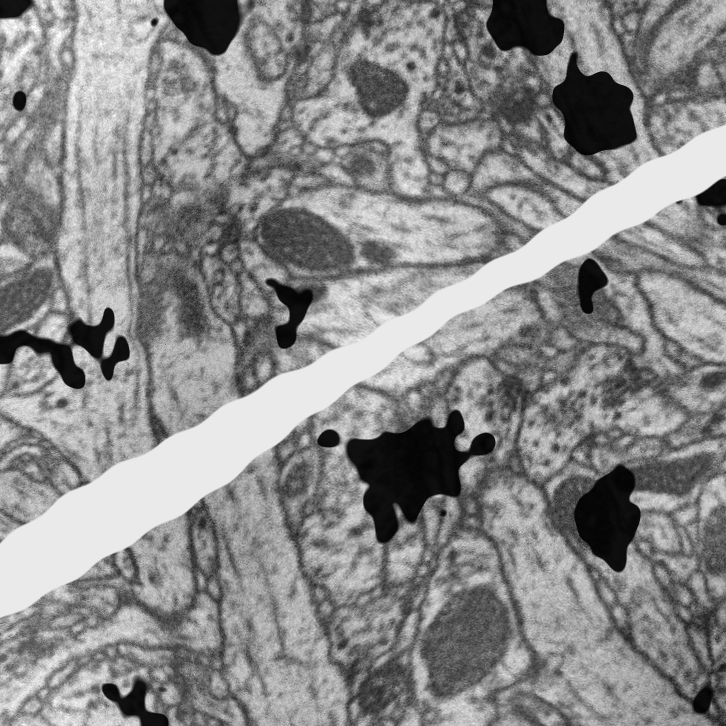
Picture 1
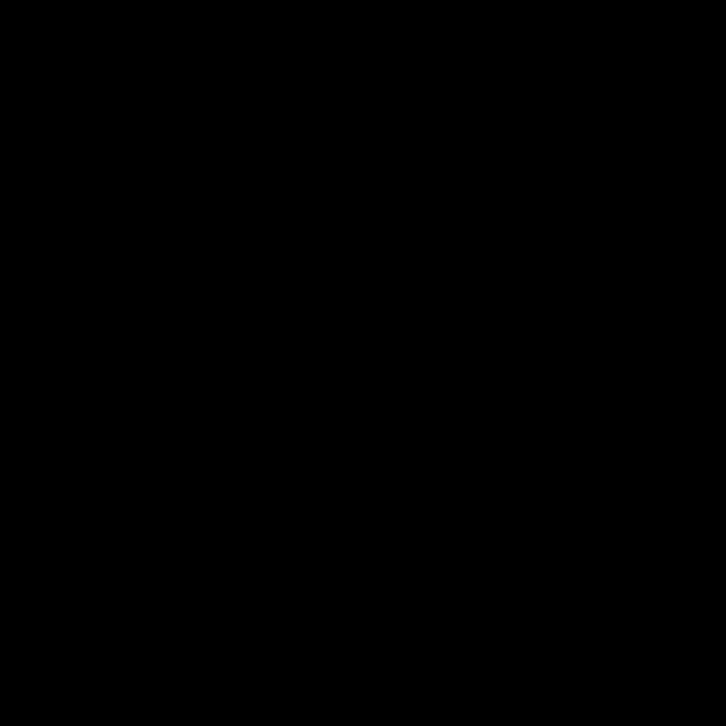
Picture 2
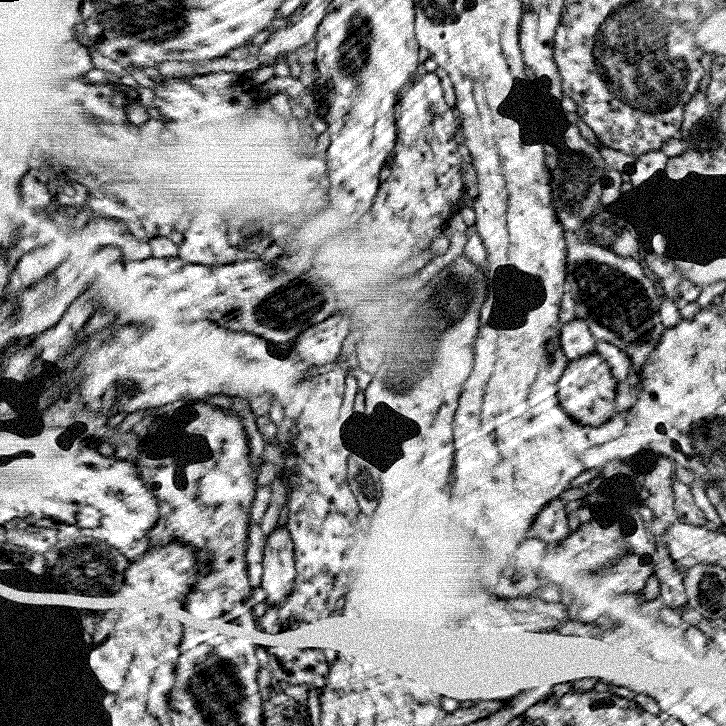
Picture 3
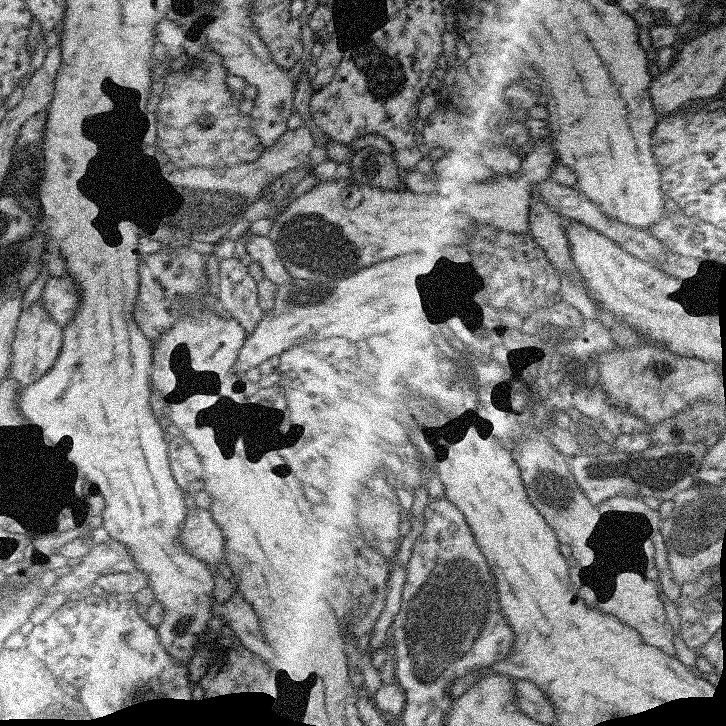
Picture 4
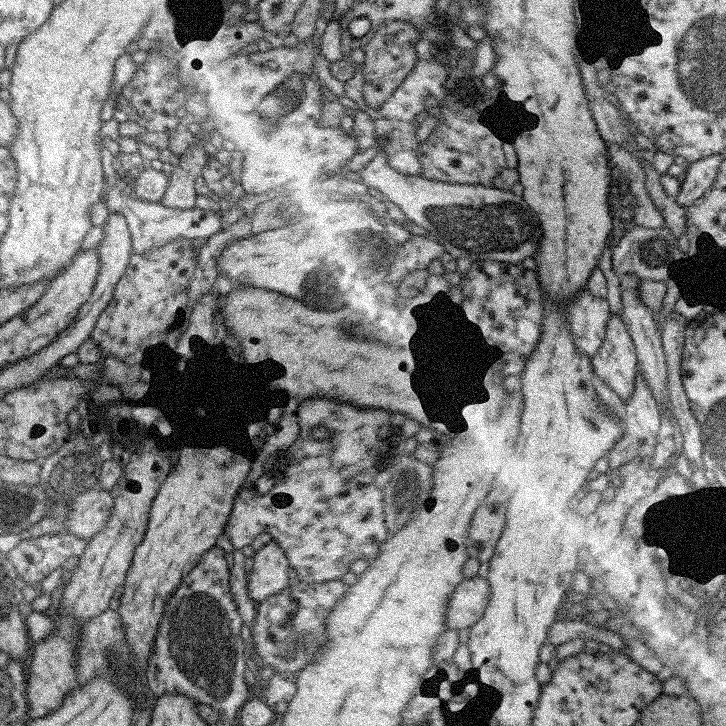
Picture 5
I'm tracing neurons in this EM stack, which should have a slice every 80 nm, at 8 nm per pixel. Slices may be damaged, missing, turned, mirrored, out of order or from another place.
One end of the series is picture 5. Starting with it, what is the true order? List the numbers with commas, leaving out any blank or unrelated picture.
5, 4, 1, 3

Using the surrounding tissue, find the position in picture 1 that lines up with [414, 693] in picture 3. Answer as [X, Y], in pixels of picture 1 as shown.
[242, 652]

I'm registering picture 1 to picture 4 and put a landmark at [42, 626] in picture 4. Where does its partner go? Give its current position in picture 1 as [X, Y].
[59, 688]

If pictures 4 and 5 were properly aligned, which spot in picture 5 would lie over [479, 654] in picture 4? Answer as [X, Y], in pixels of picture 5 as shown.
[178, 683]

